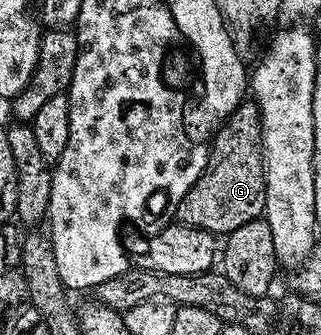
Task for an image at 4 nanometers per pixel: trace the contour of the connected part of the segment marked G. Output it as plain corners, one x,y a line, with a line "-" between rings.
241,102
223,117
221,124
224,125
217,132
215,129
211,137
208,161
198,182
178,202
175,215
179,223
213,234
227,234
238,230
238,226
246,226
246,222
261,219
266,206
260,107
254,102

